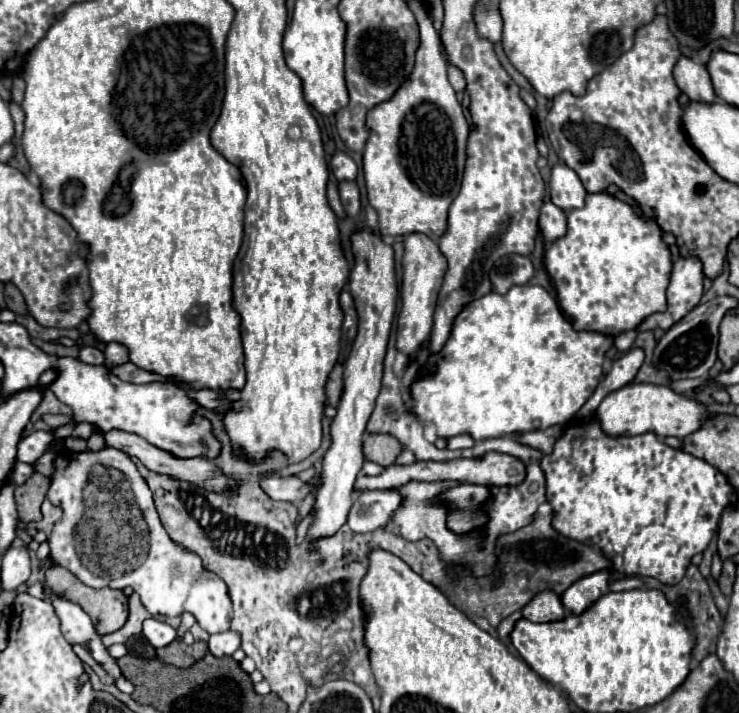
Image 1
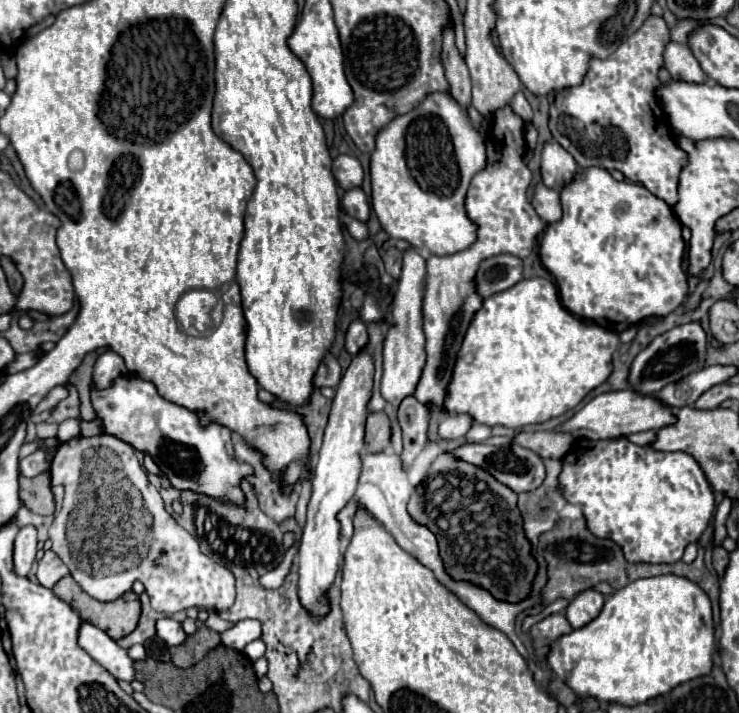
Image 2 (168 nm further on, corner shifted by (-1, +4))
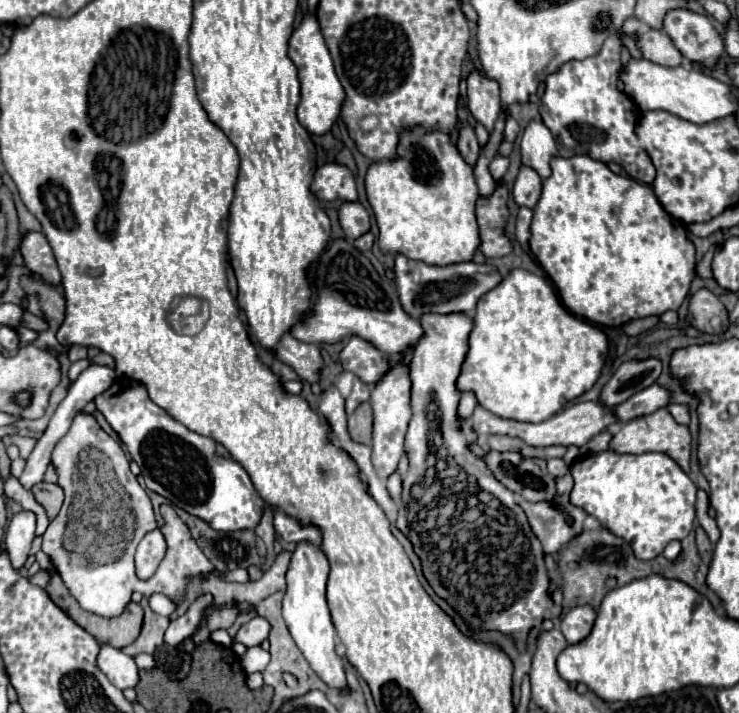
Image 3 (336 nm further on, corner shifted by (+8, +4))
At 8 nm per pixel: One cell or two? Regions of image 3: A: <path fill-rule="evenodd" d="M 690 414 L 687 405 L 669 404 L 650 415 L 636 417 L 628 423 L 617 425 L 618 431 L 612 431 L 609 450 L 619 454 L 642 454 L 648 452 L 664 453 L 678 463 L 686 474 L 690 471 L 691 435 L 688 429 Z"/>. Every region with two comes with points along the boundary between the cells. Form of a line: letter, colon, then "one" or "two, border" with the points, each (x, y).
A: two, border (664, 408), (680, 424), (687, 426)

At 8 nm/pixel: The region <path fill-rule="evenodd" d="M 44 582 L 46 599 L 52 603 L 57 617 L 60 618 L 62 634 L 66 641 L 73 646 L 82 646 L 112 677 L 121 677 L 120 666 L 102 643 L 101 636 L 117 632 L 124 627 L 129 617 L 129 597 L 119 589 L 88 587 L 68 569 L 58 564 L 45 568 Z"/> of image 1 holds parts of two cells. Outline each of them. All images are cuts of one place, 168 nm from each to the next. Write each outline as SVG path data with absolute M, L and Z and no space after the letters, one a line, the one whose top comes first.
M58 564L45 568L44 582L45 588L48 588L54 596L80 605L84 612L90 616L90 619L94 622L94 628L98 630L101 636L117 632L126 624L129 617L129 597L122 590L110 589L110 587L103 589L88 587L88 585L82 584L82 581L79 581L68 569L64 569Z
M45 588L45 593L46 599L52 603L57 617L60 618L62 634L66 641L73 646L82 646L112 677L121 677L122 672L117 660L102 643L100 633L94 628L94 622L84 609L77 603L54 596L48 588Z

